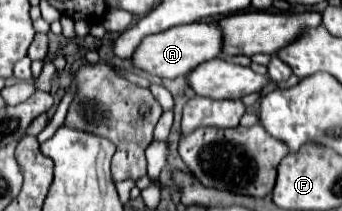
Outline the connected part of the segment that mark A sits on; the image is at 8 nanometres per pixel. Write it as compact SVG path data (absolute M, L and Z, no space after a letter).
M189 23L189 25L177 25L167 29L167 33L155 33L155 37L145 37L143 45L135 51L135 57L131 57L133 67L157 75L175 79L179 75L191 73L197 65L219 57L221 53L221 29L215 23Z

